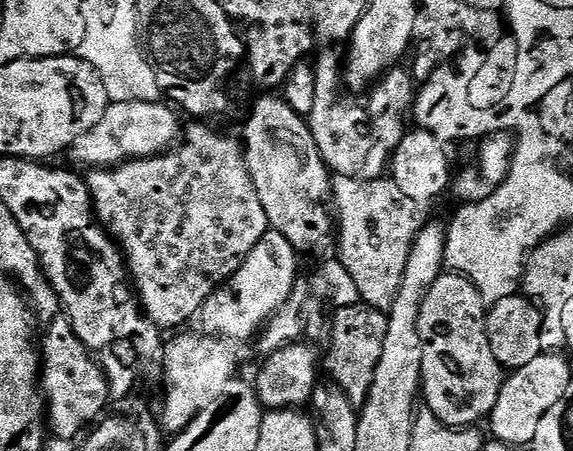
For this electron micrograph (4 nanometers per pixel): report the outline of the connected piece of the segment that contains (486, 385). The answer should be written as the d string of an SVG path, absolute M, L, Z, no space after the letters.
M444 273L440 275L437 281L433 281L433 289L429 289L429 293L425 293L425 301L421 305L421 317L419 318L419 332L421 333L421 369L423 370L421 399L425 407L434 413L440 422L444 423L447 427L452 427L454 429L474 428L476 424L479 423L477 422L478 419L486 420L497 405L498 395L501 393L505 380L505 369L499 364L497 357L493 357L493 349L489 345L489 337L487 336L488 310L488 304L483 299L481 293L466 279L466 277L458 273Z

